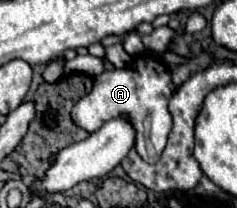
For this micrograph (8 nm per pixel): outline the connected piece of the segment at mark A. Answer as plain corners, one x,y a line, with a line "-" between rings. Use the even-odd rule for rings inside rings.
139,57
125,69
103,71
101,75
97,75
91,93
87,93
73,107
73,121
85,131
93,133
113,117
129,117
133,121
133,127
137,129
137,153
143,161
157,163
161,157
161,149
165,149
165,141
171,129
171,117
167,111
167,101
171,93
171,73
165,63
157,57

